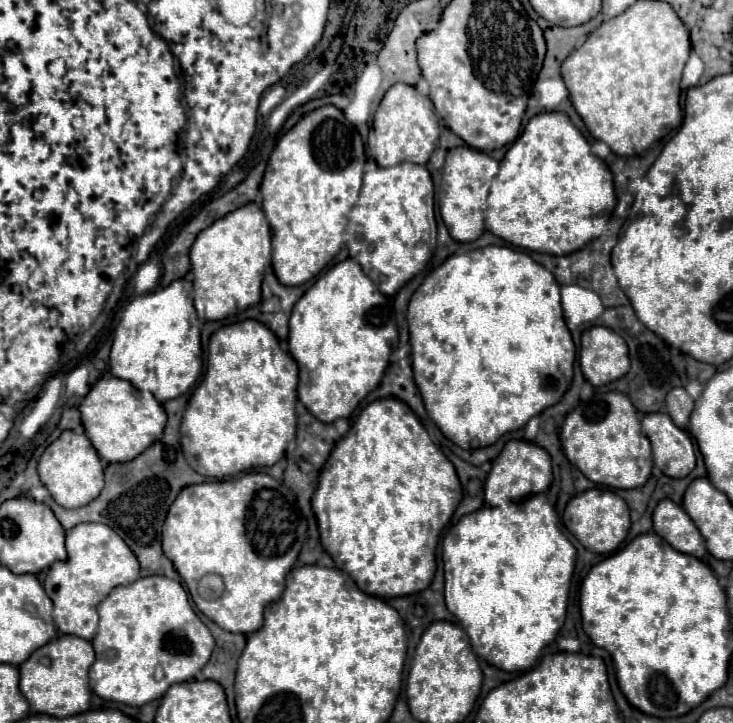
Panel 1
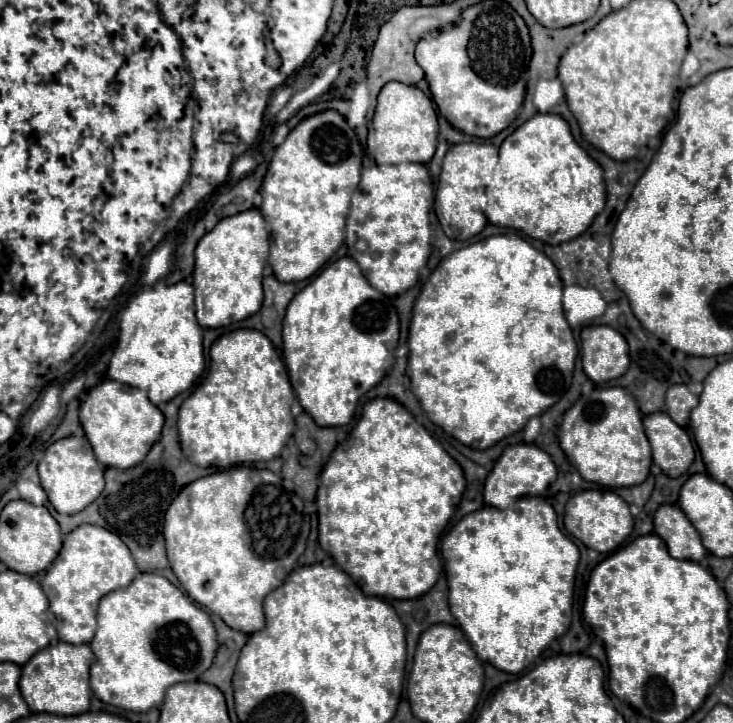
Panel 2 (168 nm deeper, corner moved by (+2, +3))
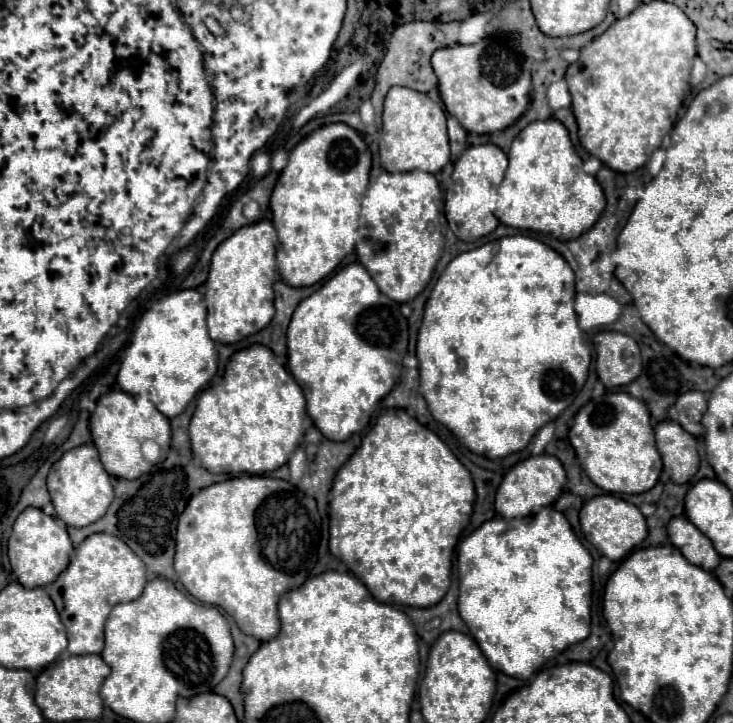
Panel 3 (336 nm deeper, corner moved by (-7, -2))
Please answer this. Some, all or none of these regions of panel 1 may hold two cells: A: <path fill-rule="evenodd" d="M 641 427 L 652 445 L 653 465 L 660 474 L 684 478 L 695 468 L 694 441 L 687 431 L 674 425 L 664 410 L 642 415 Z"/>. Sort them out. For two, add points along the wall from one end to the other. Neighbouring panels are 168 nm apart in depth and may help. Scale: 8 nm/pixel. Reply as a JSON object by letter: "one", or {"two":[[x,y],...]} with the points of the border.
{"A":"one"}

